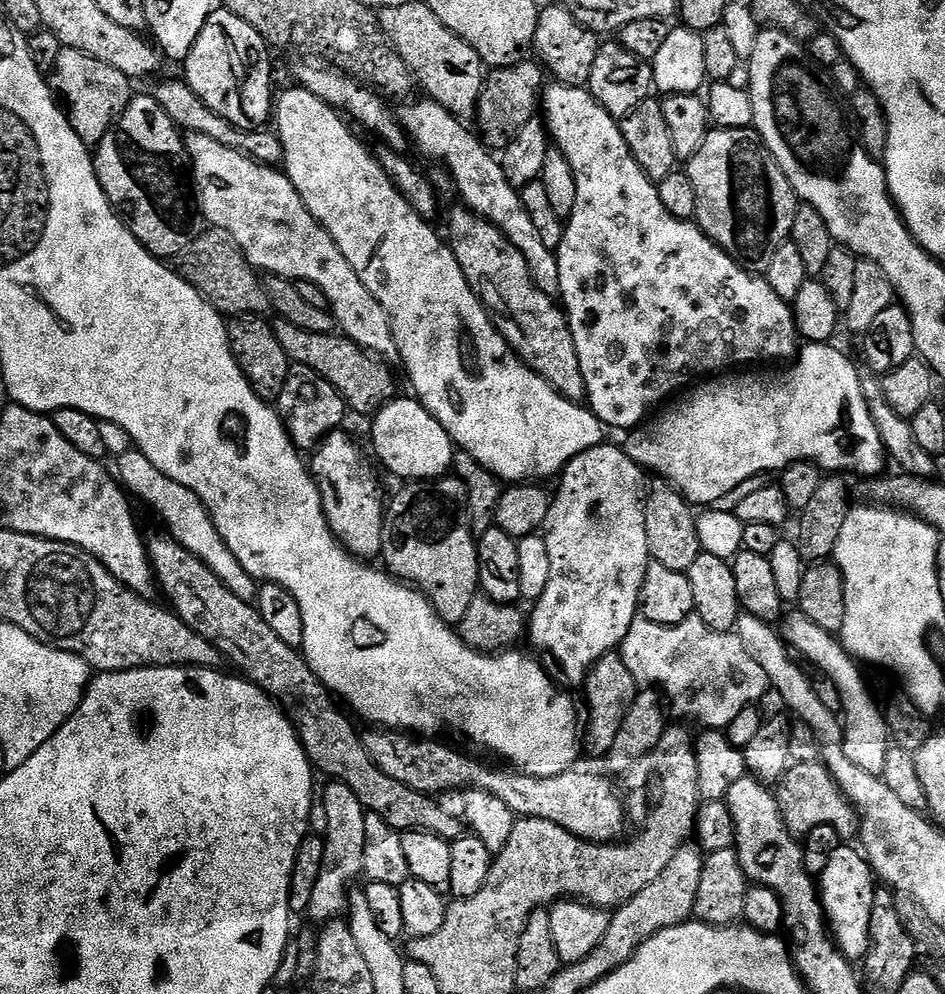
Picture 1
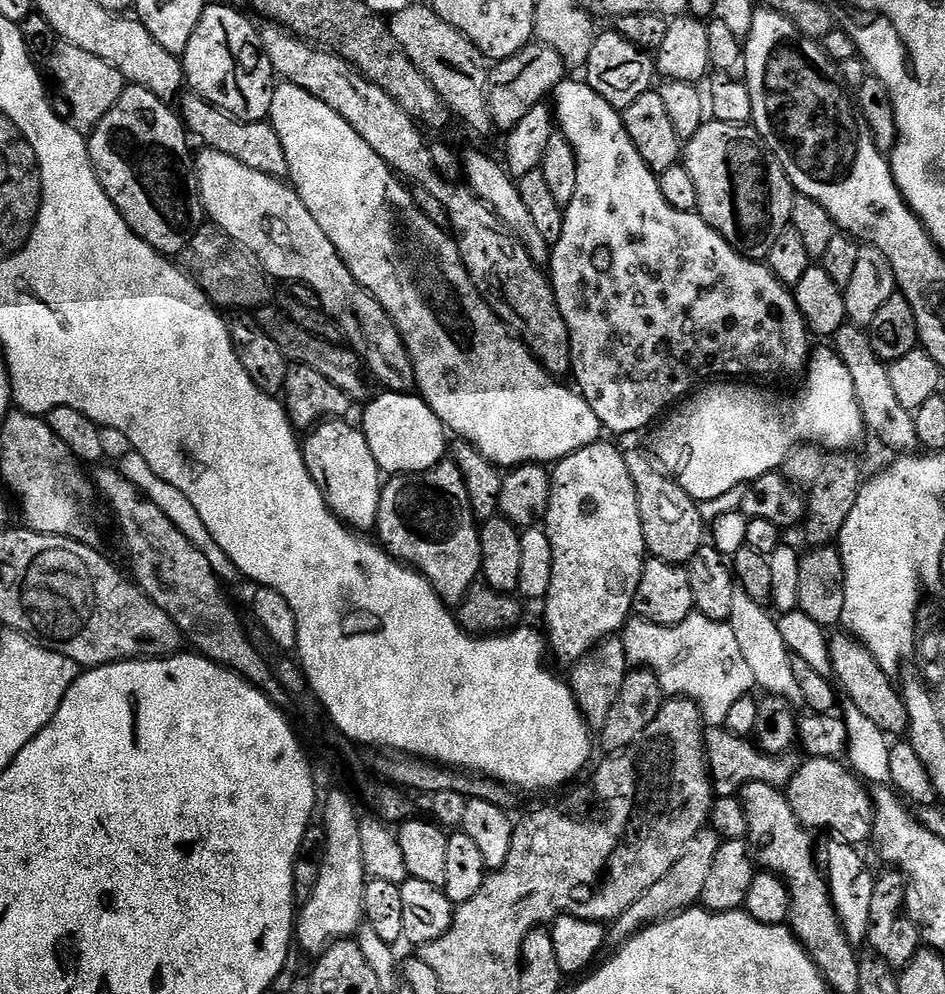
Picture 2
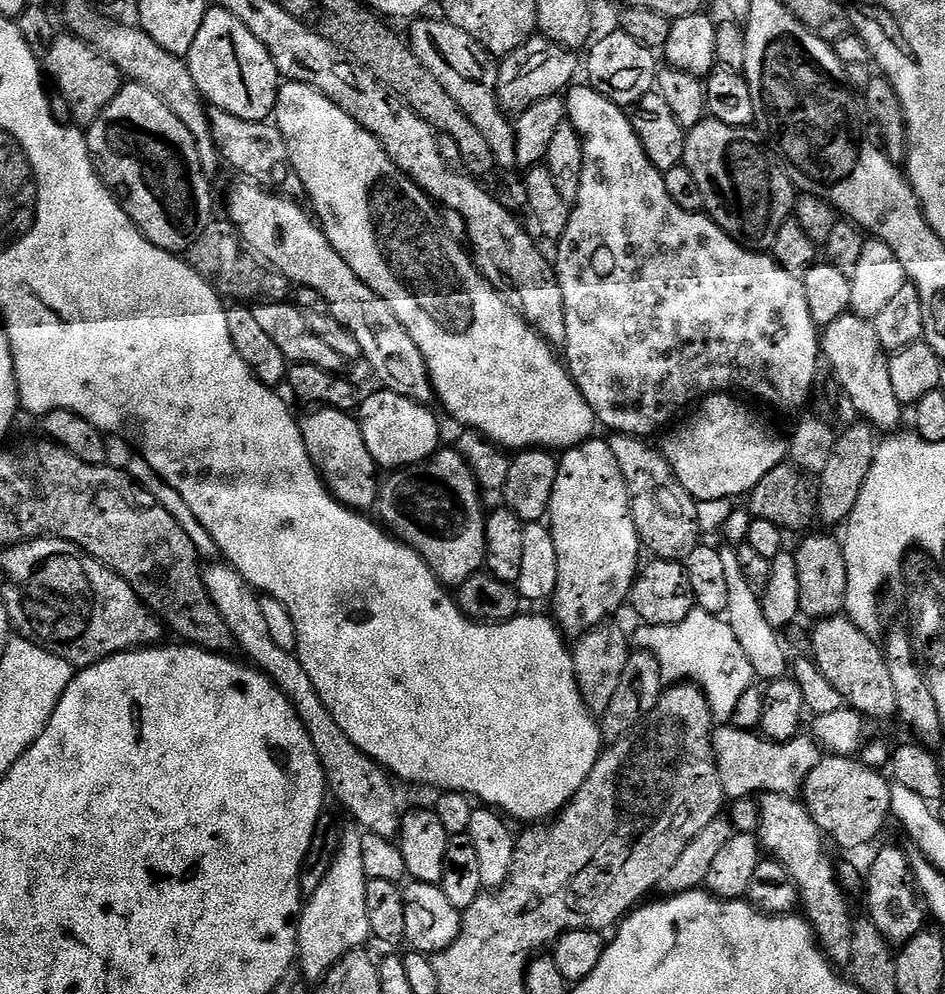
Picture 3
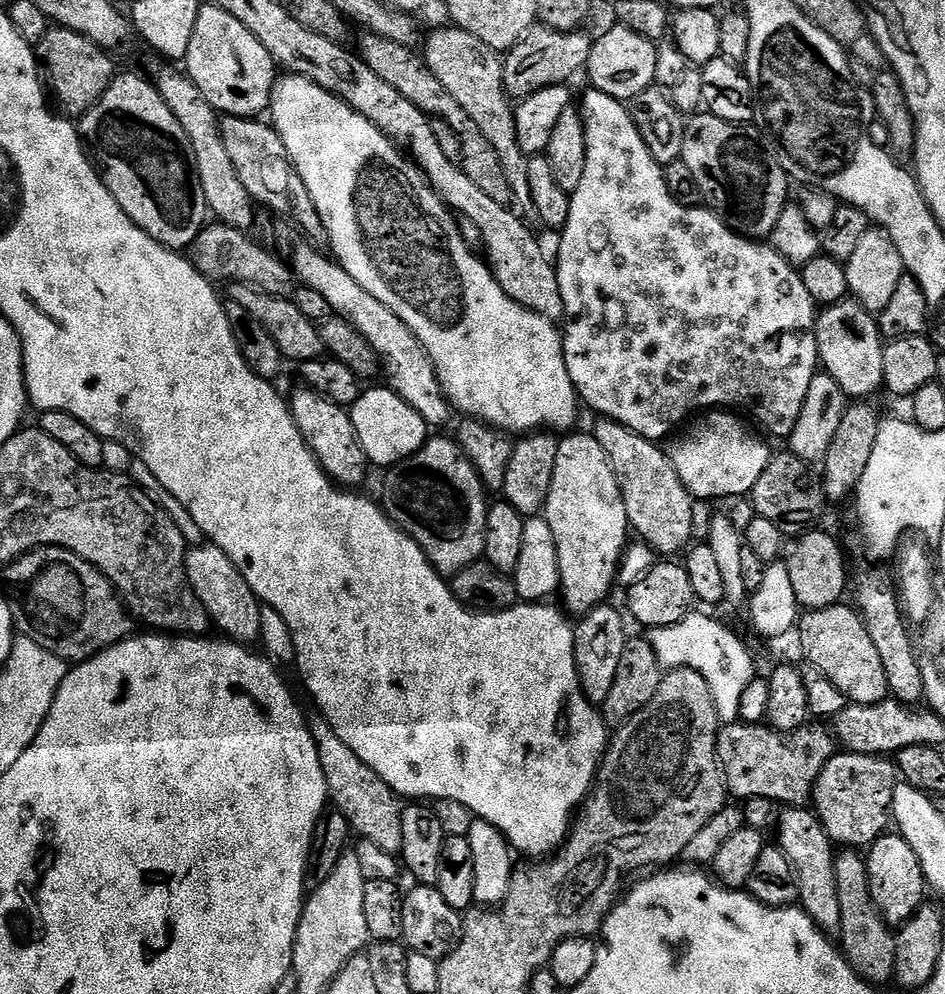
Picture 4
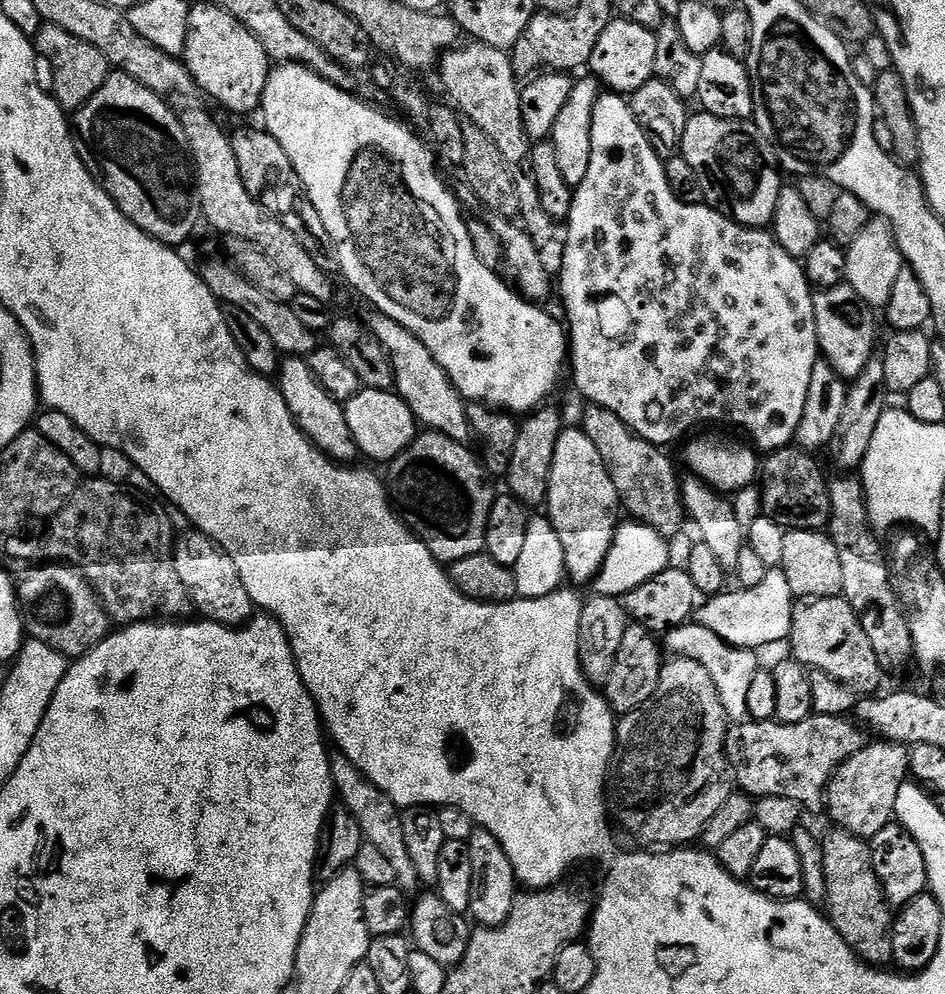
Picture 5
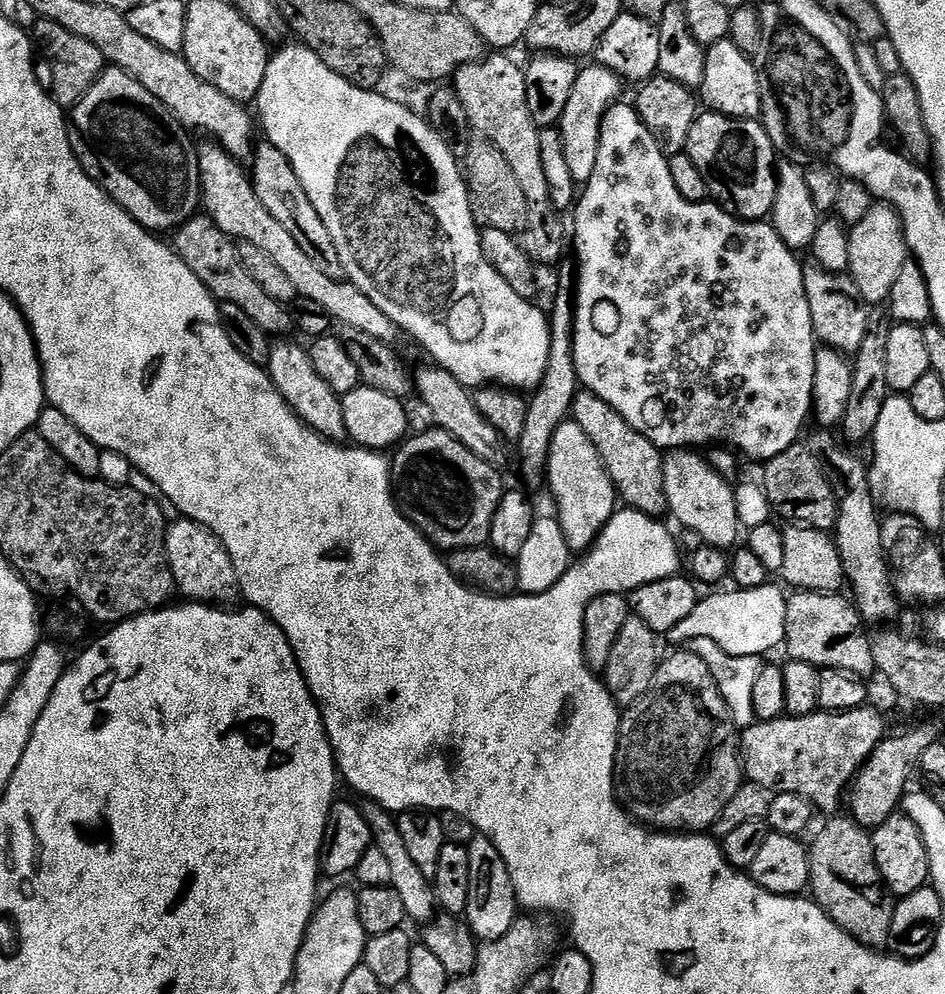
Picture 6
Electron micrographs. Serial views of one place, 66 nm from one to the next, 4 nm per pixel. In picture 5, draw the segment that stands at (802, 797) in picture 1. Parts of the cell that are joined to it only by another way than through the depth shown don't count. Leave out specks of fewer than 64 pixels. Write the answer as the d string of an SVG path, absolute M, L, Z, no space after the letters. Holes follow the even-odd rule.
M869 743L844 763L832 778L826 793L826 812L832 815L837 829L871 842L882 826L893 823L898 802L898 790L909 779L909 749L902 744Z

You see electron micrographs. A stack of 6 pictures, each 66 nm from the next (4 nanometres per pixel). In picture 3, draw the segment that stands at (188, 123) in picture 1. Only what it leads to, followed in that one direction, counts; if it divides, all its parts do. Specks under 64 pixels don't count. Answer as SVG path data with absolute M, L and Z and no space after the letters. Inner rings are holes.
M209 107L206 119L212 130L212 141L220 159L236 172L241 172L245 181L259 184L269 190L280 190L290 180L288 143L275 123L263 120L243 120L221 108Z

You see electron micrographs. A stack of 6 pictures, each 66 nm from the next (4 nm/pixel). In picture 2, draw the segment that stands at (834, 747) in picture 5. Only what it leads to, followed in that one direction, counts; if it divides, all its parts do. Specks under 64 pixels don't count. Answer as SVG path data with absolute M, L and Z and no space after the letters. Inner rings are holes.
M723 726L709 727L704 733L704 756L708 759L708 775L712 778L712 786L717 797L737 795L740 789L745 788L750 782L766 782L775 788L787 789L790 778L794 778L794 774L799 770L802 763L801 757L792 755L769 756L767 752L760 751L751 739L730 732Z

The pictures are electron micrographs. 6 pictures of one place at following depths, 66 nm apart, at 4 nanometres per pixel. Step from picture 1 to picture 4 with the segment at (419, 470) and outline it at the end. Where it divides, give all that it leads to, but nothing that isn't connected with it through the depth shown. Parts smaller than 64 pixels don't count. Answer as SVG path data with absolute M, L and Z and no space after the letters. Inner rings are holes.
M387 386L361 391L360 397L353 402L351 409L354 430L362 450L368 455L369 465L387 470L394 464L401 464L410 458L430 438L430 426L398 394Z

